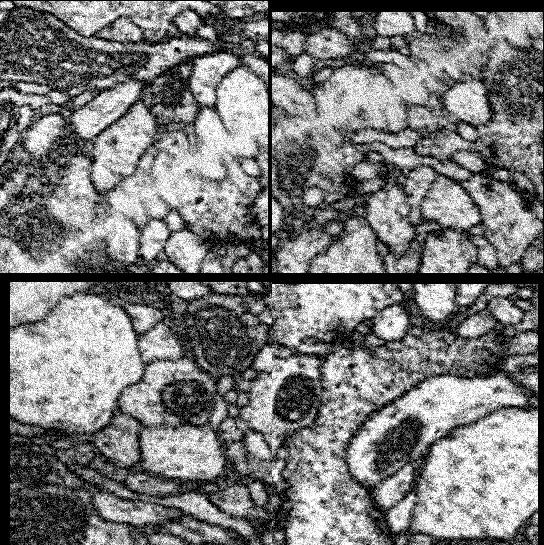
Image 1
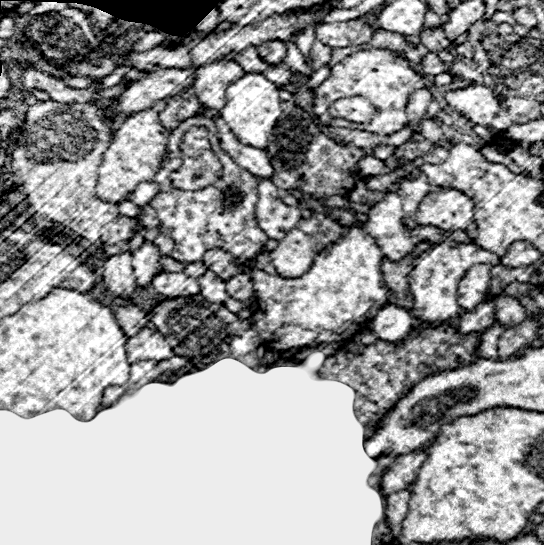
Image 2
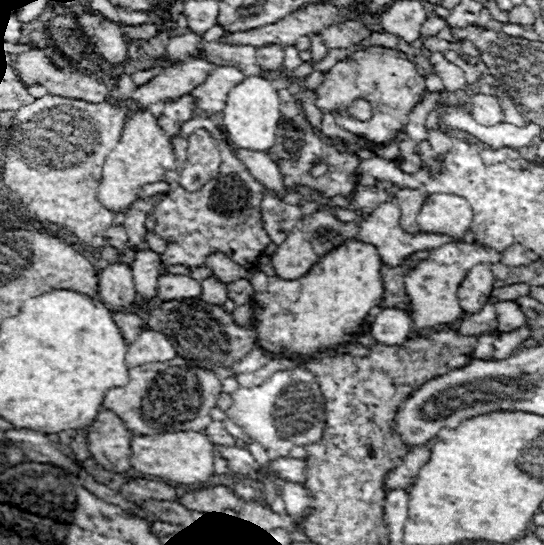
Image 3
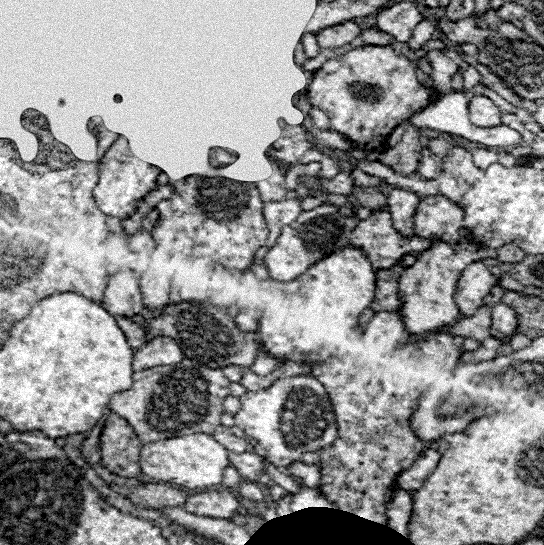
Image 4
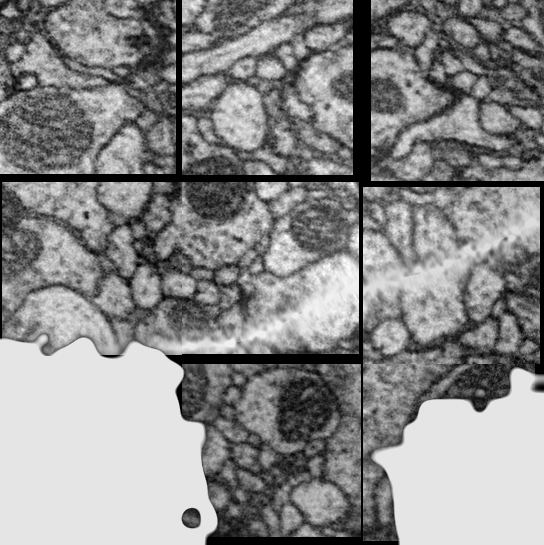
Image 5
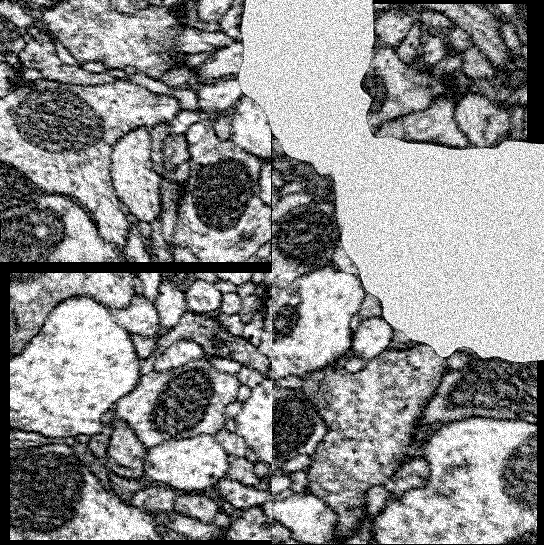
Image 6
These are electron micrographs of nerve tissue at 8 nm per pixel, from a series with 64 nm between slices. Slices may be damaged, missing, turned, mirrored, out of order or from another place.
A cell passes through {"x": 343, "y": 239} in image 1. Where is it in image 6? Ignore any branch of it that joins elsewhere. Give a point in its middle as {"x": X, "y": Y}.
{"x": 310, "y": 324}

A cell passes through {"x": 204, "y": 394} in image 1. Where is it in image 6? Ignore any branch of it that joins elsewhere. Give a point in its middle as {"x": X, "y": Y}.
{"x": 189, "y": 400}

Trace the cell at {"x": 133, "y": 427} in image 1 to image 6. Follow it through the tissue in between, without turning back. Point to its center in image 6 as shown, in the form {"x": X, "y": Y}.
{"x": 126, "y": 456}

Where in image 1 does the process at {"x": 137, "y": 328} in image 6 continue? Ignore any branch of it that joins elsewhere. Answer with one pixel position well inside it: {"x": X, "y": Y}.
{"x": 124, "y": 241}

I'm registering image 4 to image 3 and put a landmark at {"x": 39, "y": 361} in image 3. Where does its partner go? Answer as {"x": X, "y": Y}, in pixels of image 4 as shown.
{"x": 45, "y": 363}

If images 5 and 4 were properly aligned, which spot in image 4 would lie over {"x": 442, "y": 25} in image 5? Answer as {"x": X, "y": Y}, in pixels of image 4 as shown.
{"x": 434, "y": 22}

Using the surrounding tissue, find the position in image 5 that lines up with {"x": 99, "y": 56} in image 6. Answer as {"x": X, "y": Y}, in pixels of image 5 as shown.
{"x": 93, "y": 59}

